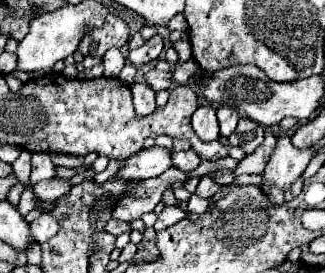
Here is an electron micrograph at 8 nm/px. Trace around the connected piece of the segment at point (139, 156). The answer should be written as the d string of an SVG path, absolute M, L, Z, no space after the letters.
M149 147L141 149L133 157L125 159L123 167L117 171L117 179L133 181L133 179L149 179L157 177L163 171L171 167L171 153L161 149L161 147Z

